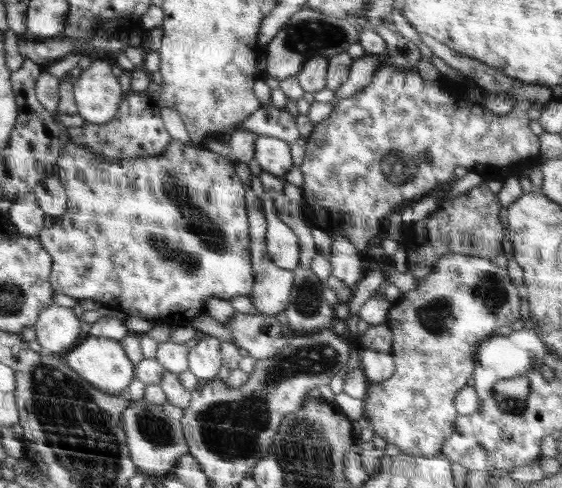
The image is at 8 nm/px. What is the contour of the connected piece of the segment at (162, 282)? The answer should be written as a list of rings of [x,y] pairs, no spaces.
[[[171,139],[166,149],[157,156],[131,157],[120,161],[106,161],[86,146],[76,145],[69,140],[58,156],[59,177],[66,192],[66,211],[54,220],[54,228],[43,228],[35,236],[42,247],[51,255],[53,270],[50,272],[50,283],[55,293],[61,293],[76,299],[90,298],[98,305],[110,306],[125,315],[135,315],[156,324],[189,325],[204,311],[205,300],[222,298],[230,300],[233,296],[250,296],[254,276],[250,255],[250,237],[246,209],[245,187],[236,175],[232,162],[219,153],[205,148],[202,143],[182,143]]]

